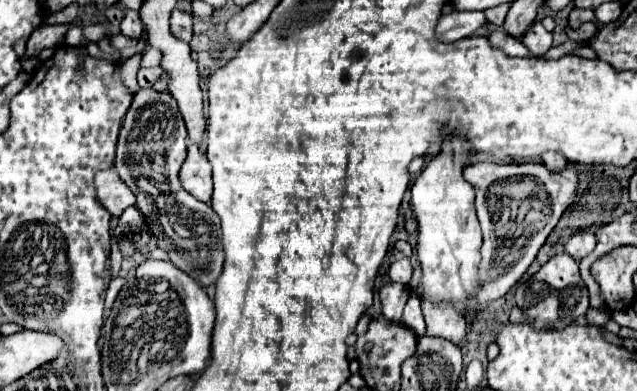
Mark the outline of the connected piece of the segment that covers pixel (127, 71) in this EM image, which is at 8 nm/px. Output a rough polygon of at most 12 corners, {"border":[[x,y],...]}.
{"border":[[144,49],[120,65],[124,85],[136,93],[136,71],[140,67]]}

